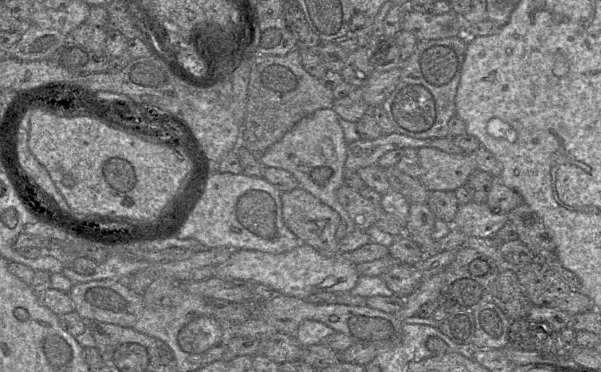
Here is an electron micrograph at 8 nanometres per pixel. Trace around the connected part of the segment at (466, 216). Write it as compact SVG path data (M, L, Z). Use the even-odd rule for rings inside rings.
M471 201L459 206L452 226L467 237L487 238L497 234L507 222L507 214L494 212L486 203Z

